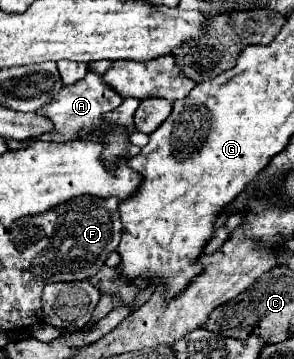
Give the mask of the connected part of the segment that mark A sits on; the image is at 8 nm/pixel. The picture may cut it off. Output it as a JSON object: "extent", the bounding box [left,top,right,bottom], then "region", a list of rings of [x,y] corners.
{"extent":[38,71,122,141],"region":[[[88,71],[88,75],[84,79],[76,81],[74,85],[62,87],[58,91],[58,95],[52,99],[52,103],[48,103],[48,107],[42,107],[38,111],[40,115],[44,113],[48,119],[52,119],[52,123],[56,127],[56,131],[52,135],[44,135],[40,139],[44,139],[44,141],[70,141],[70,139],[76,139],[80,131],[88,131],[88,129],[98,127],[102,123],[100,121],[102,115],[114,111],[120,103],[122,103],[122,97],[102,81],[102,75],[96,73],[96,71]]]}

